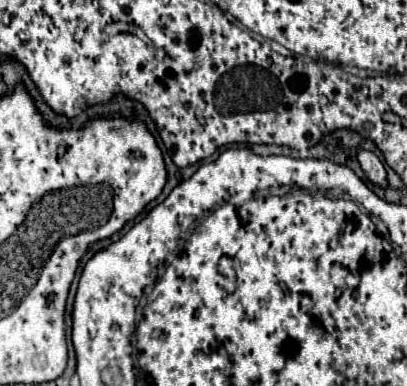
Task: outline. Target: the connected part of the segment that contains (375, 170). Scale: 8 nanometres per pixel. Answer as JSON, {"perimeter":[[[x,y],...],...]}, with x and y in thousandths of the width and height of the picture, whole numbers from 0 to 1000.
{"perimeter":[[[885,391],[880,396],[880,417],[885,417],[885,433],[889,433],[894,453],[904,459],[904,469],[914,479],[934,479],[934,484],[953,479],[953,469],[948,469],[948,438],[943,438],[939,417],[919,396]]]}

